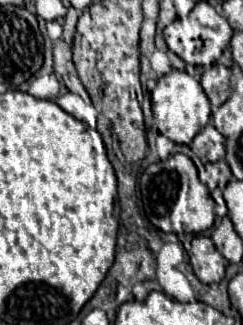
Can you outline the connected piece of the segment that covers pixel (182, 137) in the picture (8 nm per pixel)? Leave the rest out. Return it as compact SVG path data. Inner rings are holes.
M172 70L170 74L160 76L151 92L151 102L156 128L176 144L190 144L192 138L210 122L210 100L202 92L200 82L184 70Z

